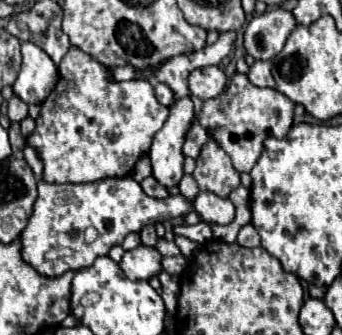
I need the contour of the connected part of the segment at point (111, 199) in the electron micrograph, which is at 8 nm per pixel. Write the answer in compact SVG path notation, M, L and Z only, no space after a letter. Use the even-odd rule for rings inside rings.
M131 176L105 178L85 184L47 184L39 182L39 196L33 206L27 228L23 230L23 260L31 264L43 276L59 276L67 270L81 270L95 262L97 256L105 256L115 244L121 244L129 232L139 232L147 222L161 222L185 216L193 210L193 202L181 194L165 200L149 198L139 182ZM95 228L97 240L87 246L85 230ZM65 248L75 248L65 256Z

